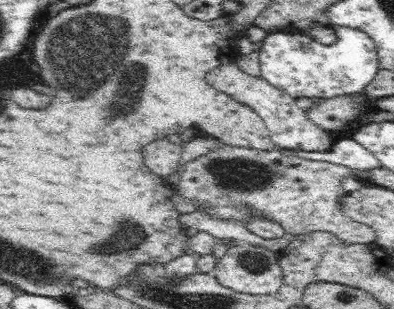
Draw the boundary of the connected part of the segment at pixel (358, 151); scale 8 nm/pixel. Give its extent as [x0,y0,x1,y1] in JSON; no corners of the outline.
[283,138,377,171]

